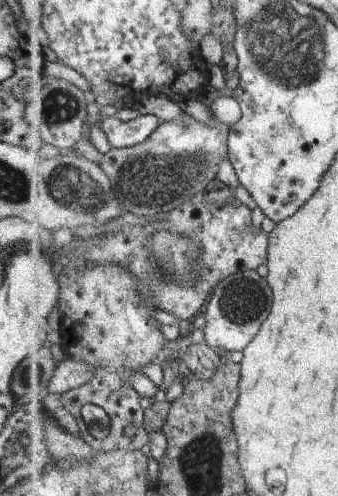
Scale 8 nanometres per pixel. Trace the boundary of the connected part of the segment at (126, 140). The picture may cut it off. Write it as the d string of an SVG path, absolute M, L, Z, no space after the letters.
M140 114L129 121L120 118L101 117L104 132L108 135L111 145L116 148L133 147L142 144L159 127L160 120L154 115Z

